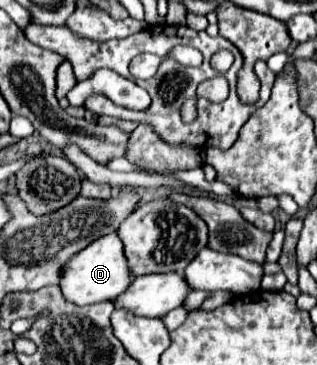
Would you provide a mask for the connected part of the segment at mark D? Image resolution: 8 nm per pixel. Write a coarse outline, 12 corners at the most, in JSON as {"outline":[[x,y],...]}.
{"outline":[[117,234],[91,242],[63,270],[73,304],[115,300],[135,276]]}

